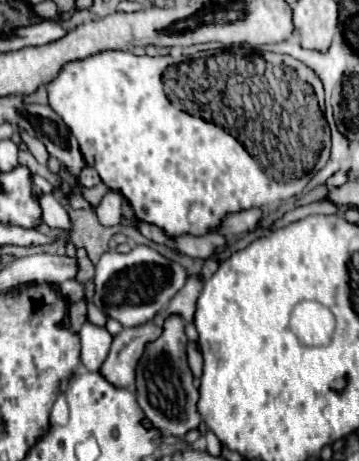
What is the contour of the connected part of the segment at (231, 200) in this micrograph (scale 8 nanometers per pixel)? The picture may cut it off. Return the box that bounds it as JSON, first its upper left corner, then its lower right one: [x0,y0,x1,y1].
[46,51,270,239]

